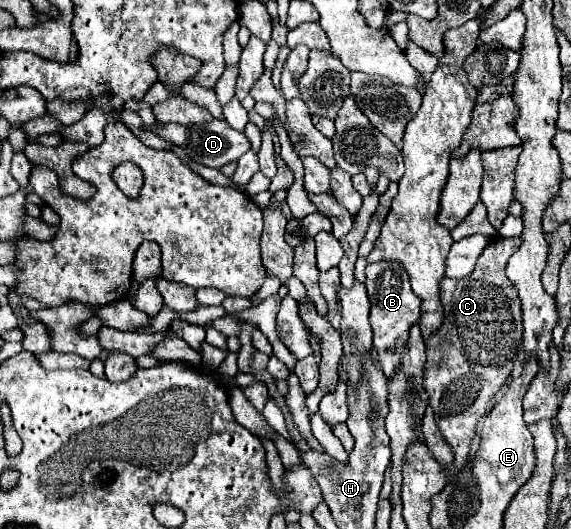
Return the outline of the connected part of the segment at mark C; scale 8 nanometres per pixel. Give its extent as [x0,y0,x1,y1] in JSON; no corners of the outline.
[425,237,521,473]

